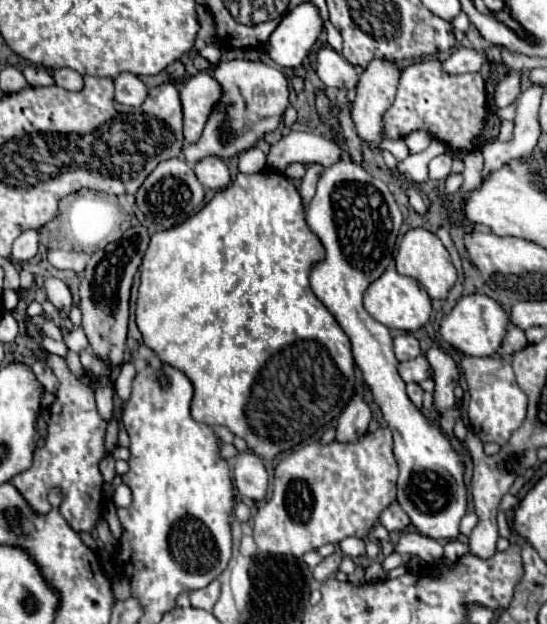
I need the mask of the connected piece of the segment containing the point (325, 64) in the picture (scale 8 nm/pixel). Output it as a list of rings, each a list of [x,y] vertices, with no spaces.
[[[322,48],[318,50],[318,64],[316,64],[316,72],[320,76],[320,80],[326,86],[334,86],[334,88],[344,88],[344,90],[352,90],[358,84],[358,74],[354,70],[354,66],[350,62],[346,62],[340,54],[336,54],[332,48]]]

